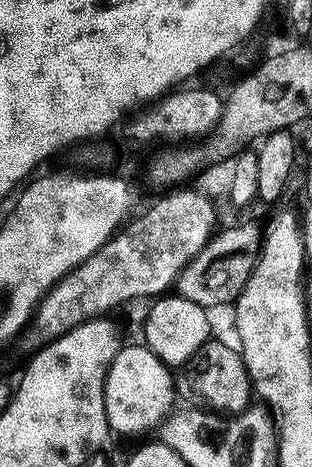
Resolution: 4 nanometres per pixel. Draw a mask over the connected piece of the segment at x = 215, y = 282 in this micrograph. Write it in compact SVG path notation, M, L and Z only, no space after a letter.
M246 221L213 234L209 243L181 270L176 280L179 296L191 299L202 308L232 303L242 292L255 267L261 249L262 227Z

